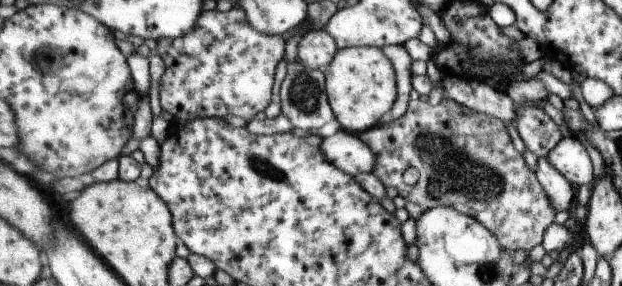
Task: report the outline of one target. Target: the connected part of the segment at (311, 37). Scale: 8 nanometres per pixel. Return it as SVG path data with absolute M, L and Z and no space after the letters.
M325 29L309 31L299 42L297 60L312 69L325 71L338 52L335 38Z

